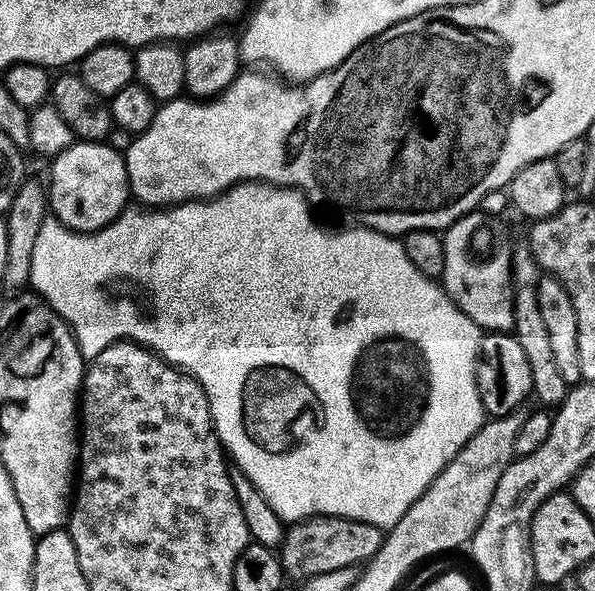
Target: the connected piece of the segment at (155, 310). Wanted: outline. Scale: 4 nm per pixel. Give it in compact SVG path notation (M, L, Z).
M248 181L237 183L234 187L224 191L222 195L216 195L214 199L206 201L176 203L166 209L139 209L143 211L125 209L119 214L119 218L113 220L108 227L102 227L101 230L90 233L70 231L58 219L48 217L37 232L37 241L33 248L30 286L33 288L34 294L42 297L71 328L84 360L89 361L93 357L97 357L97 353L101 353L101 349L105 349L109 345L130 341L139 343L142 347L150 347L165 362L193 376L201 385L201 389L205 389L205 397L209 401L209 409L211 410L211 420L230 462L238 470L243 471L245 477L249 477L249 481L253 481L253 485L257 485L257 489L261 489L261 497L265 497L265 501L269 501L269 505L273 505L273 513L277 513L283 519L284 524L298 523L300 519L311 519L314 515L340 515L346 519L365 521L384 529L390 529L395 526L397 521L401 521L401 517L405 517L405 513L419 500L421 493L425 493L425 489L439 476L441 469L445 469L445 465L449 465L449 461L453 461L453 457L457 457L457 453L467 444L469 437L473 437L473 433L477 433L477 429L485 421L485 412L481 405L481 397L477 393L477 381L475 380L481 328L469 316L461 313L461 309L455 306L454 301L436 280L425 277L421 273L421 269L414 267L413 261L409 261L409 257L405 257L405 249L398 238L383 235L379 231L372 231L370 227L362 225L351 225L355 227L349 228L348 231L322 231L315 224L310 209L312 210L303 192L294 187L276 187L274 183Z

